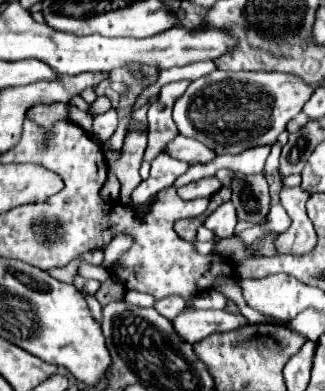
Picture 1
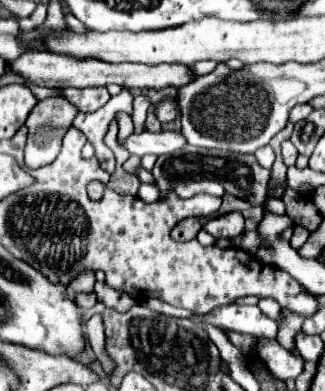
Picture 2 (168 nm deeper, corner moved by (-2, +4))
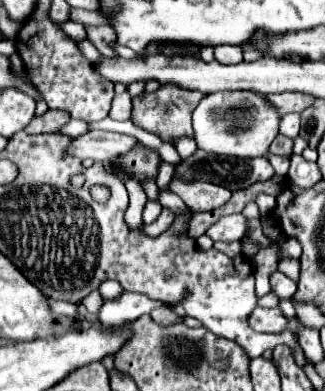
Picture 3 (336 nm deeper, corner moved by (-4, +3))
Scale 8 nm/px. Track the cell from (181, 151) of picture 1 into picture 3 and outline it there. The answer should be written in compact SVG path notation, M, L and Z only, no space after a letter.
M89 131L71 143L69 153L79 159L89 157L93 161L117 159L121 155L127 155L131 149L135 149L137 143L139 141L129 135L119 135L109 131Z

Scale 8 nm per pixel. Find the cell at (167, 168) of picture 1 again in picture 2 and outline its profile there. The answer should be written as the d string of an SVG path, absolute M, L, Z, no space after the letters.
M141 184L141 188L139 188L139 196L141 196L141 200L143 200L145 204L155 202L157 196L159 196L159 188L157 188L157 184Z

